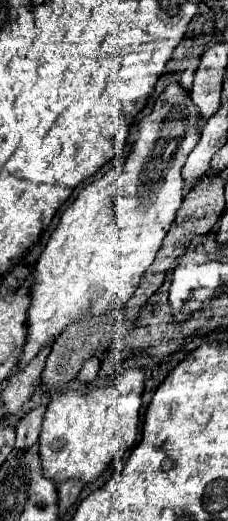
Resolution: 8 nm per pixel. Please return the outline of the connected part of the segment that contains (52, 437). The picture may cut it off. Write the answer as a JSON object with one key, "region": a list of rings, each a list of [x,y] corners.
{"region":[[[140,368],[120,371],[113,380],[94,386],[78,386],[76,390],[66,390],[56,394],[46,408],[42,428],[40,428],[40,460],[42,474],[52,482],[60,484],[66,480],[80,480],[84,484],[94,482],[102,476],[102,472],[110,466],[112,460],[124,456],[136,442],[138,436],[138,420],[142,406],[142,390],[144,390],[144,372]]]}

